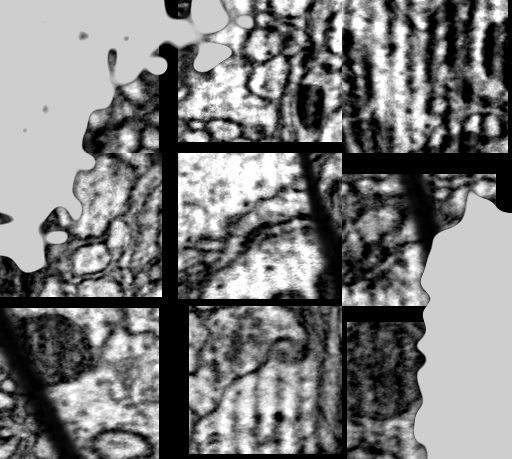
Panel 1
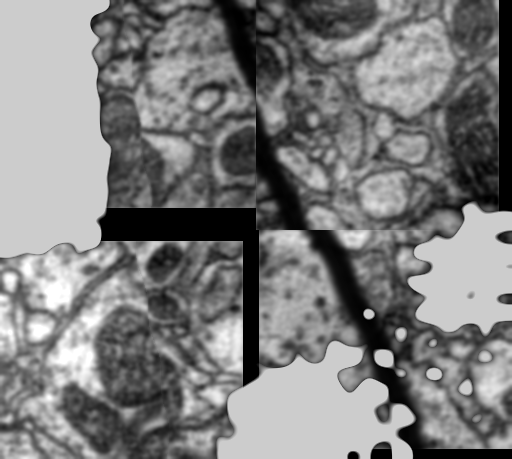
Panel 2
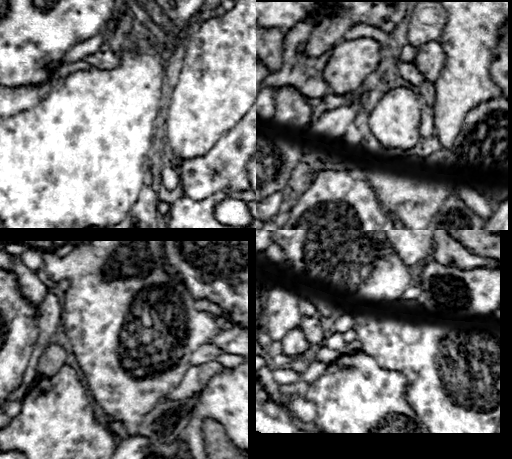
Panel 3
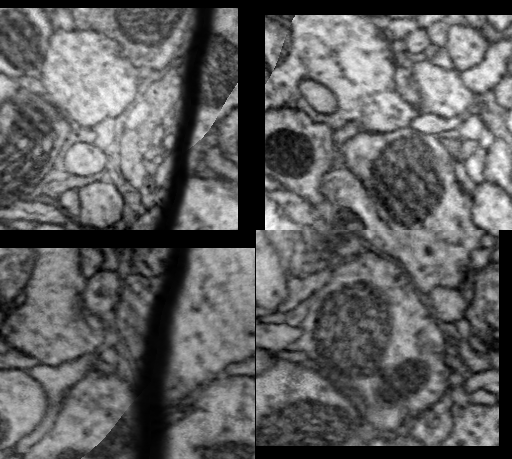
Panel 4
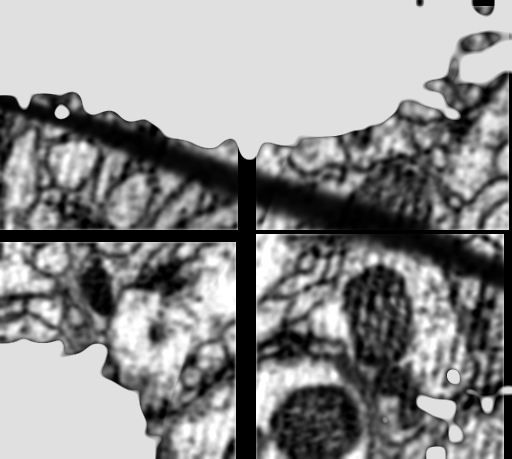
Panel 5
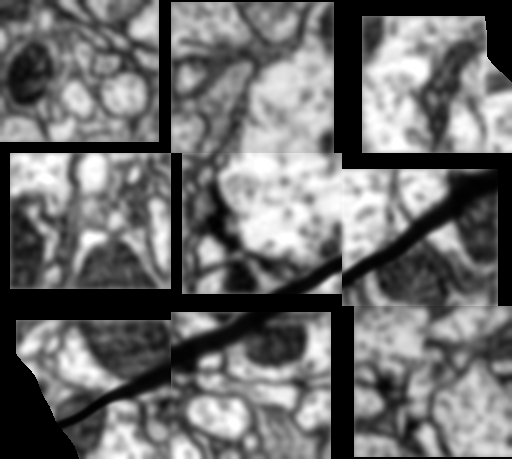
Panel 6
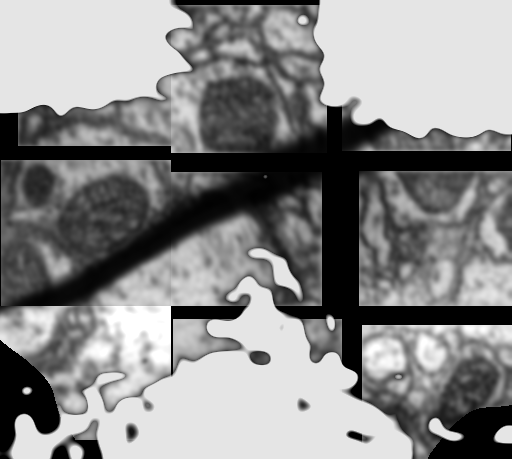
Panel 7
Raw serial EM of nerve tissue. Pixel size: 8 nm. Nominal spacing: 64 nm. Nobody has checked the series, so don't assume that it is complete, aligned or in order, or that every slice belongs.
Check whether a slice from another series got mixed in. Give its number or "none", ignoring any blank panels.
none

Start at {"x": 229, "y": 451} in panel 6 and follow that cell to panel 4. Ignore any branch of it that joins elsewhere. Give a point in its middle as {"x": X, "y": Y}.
{"x": 508, "y": 94}

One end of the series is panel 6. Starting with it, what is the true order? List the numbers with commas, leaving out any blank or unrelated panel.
6, 7, 4, 2, 3, 1, 5

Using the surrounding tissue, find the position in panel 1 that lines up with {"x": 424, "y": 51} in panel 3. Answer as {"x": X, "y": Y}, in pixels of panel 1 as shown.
{"x": 273, "y": 53}

